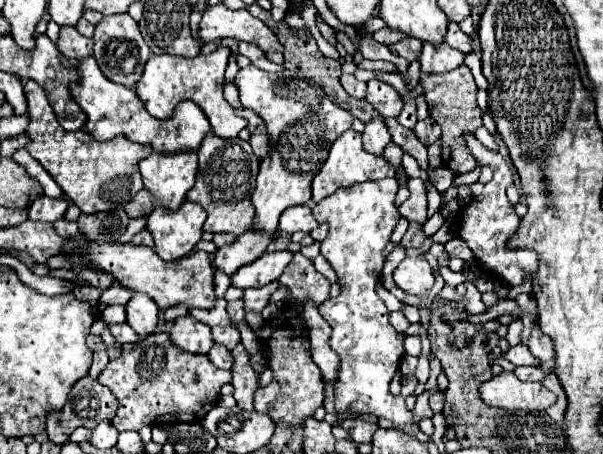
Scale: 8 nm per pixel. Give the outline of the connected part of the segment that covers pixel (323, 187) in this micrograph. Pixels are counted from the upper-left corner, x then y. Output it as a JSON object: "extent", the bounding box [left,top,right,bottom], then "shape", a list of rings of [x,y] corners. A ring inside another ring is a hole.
{"extent":[312,130,396,202],"shape":[[[348,130],[340,138],[336,138],[336,142],[330,148],[328,160],[324,162],[322,170],[316,174],[316,178],[312,182],[312,200],[320,202],[326,196],[330,196],[332,192],[336,192],[338,188],[348,188],[348,186],[352,186],[356,182],[364,182],[364,180],[390,178],[394,174],[396,174],[394,166],[384,156],[372,156],[370,152],[364,152],[362,136],[356,130]]]}

